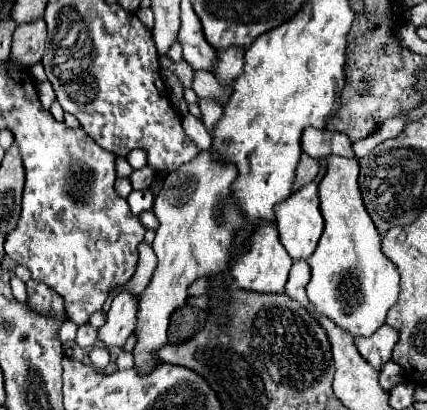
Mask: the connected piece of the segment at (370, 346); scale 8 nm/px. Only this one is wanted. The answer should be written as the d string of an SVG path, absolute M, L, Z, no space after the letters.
M383 324L373 336L365 338L365 336L357 336L355 338L355 346L359 350L359 354L373 366L373 368L381 368L385 362L391 360L391 352L393 346L397 344L399 332L395 332L391 326Z

